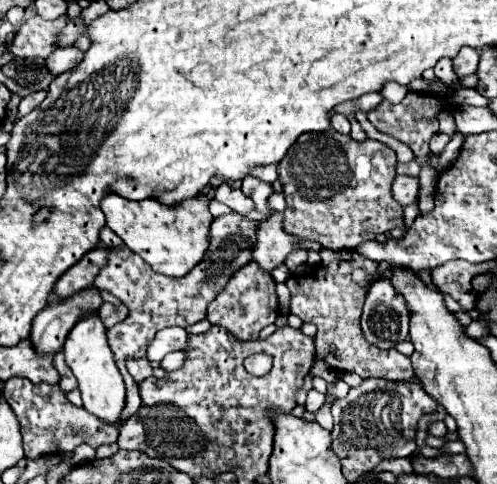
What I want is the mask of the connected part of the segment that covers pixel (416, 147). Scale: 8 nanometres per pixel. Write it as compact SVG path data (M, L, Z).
M408 92L406 98L398 104L380 102L372 112L368 112L368 120L384 134L394 136L396 140L404 142L416 156L428 156L430 138L438 132L438 114L440 114L440 96L434 94L420 94L420 92Z

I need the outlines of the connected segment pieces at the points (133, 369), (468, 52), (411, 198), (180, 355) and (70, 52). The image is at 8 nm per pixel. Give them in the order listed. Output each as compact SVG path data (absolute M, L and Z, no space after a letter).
M130 358L130 360L126 360L126 368L128 368L128 372L132 374L132 378L134 378L136 382L142 382L142 380L146 380L148 376L154 374L154 370L152 370L152 366L150 366L150 362L148 362L146 358L140 358L140 360Z
M462 48L454 58L454 72L458 74L458 78L474 74L478 68L478 60L480 60L480 52L476 48Z
M398 174L394 184L392 184L392 192L394 192L394 200L402 206L410 206L416 204L416 194L418 194L418 186L420 180L416 176L406 176L406 174Z
M172 352L172 354L168 354L164 360L162 360L162 368L164 370L168 370L168 372L172 372L172 370L178 370L182 364L184 364L184 360L186 360L186 352Z
M66 46L66 48L56 48L48 58L46 58L46 68L52 74L62 74L66 70L72 70L76 64L80 64L84 52L76 46Z

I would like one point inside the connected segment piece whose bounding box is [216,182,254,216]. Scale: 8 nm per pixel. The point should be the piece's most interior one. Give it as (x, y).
(235, 199)

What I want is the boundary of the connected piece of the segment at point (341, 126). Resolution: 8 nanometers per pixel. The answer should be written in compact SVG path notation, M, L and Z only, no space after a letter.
M334 114L332 116L332 128L340 134L350 134L350 122L344 114Z

